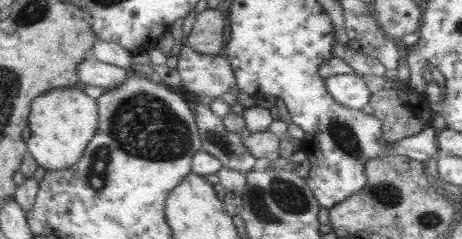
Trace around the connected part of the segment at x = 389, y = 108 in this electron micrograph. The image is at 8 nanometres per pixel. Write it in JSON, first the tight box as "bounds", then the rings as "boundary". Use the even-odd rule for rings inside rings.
{"bounds":[370,87,435,143],"boundary":[[[392,87],[373,93],[370,105],[373,115],[382,122],[384,140],[388,143],[420,132],[435,115],[435,108],[426,100],[424,93],[410,87]]]}

